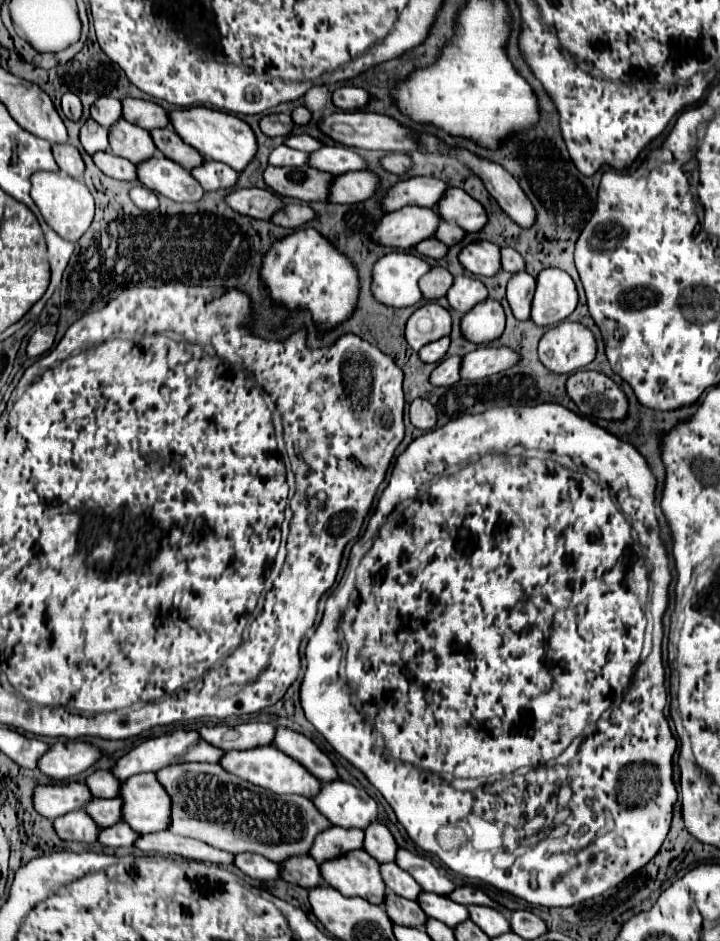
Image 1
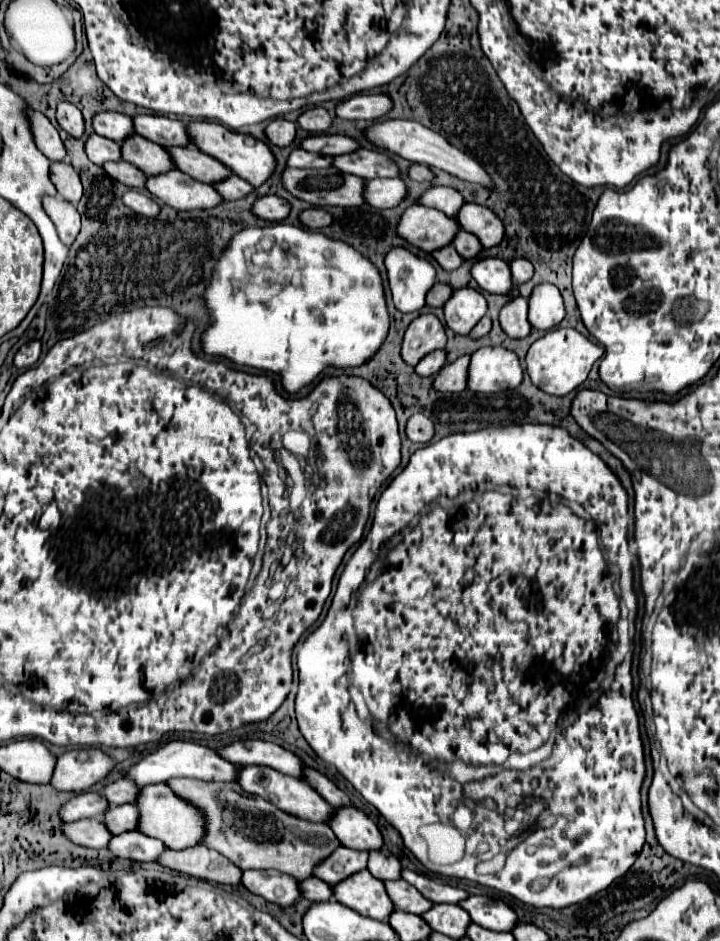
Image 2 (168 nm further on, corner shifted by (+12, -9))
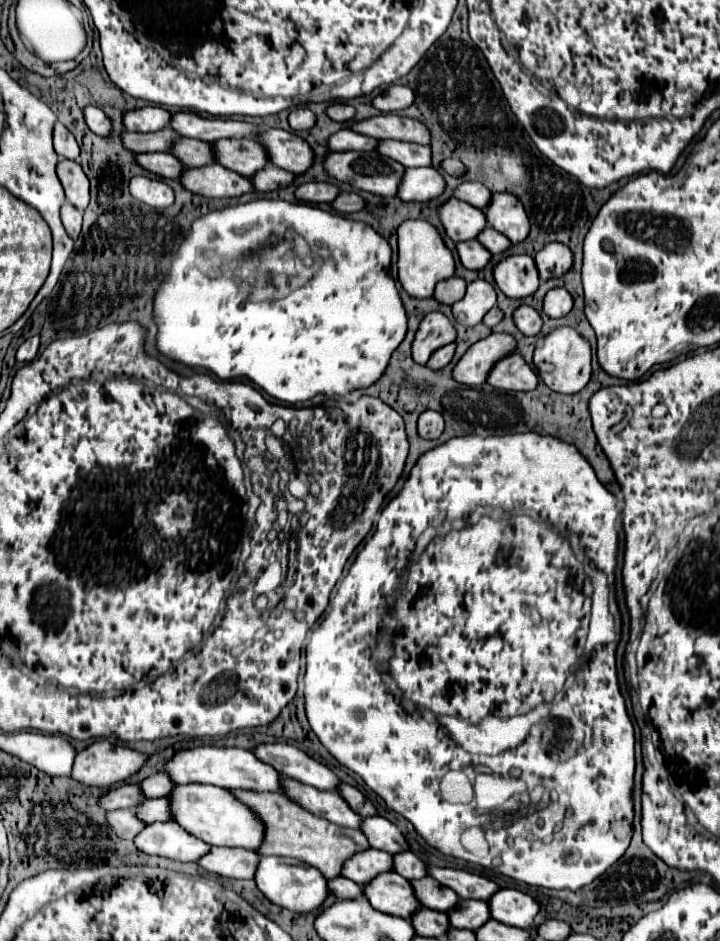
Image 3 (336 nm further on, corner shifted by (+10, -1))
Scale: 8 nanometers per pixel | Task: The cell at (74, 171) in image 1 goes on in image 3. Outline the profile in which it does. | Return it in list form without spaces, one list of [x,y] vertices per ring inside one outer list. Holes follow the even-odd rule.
[[[60,159],[58,161],[58,177],[64,185],[66,199],[74,207],[86,209],[90,203],[90,181],[88,181],[84,169],[80,167],[80,163],[70,161],[70,159]]]

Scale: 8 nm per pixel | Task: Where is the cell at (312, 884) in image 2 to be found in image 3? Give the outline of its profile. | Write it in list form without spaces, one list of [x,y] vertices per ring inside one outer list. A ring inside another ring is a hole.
[[[338,877],[338,879],[330,879],[328,881],[330,891],[338,897],[338,899],[356,899],[362,897],[362,887],[346,877]]]

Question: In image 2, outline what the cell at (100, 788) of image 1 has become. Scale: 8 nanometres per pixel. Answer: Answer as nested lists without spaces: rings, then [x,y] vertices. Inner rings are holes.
[[[124,777],[124,779],[118,779],[110,785],[106,785],[102,789],[102,795],[104,795],[104,799],[108,799],[110,805],[124,805],[124,803],[134,803],[138,791],[140,789],[128,777]]]

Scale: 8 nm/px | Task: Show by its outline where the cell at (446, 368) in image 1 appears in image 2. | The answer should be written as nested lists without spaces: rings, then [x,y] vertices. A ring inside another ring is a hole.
[[[458,357],[454,363],[446,363],[440,373],[434,377],[434,387],[436,391],[450,391],[450,393],[458,393],[466,389],[466,369],[468,369],[470,357]]]

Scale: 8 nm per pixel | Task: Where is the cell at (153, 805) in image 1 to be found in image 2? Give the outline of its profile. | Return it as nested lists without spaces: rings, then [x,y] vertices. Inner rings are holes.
[[[160,783],[160,785],[142,787],[140,795],[136,797],[136,805],[140,807],[140,823],[136,827],[140,833],[160,839],[168,849],[184,849],[184,847],[192,847],[200,843],[200,837],[204,835],[202,813],[194,809],[190,803],[176,797],[168,789],[168,785]]]

